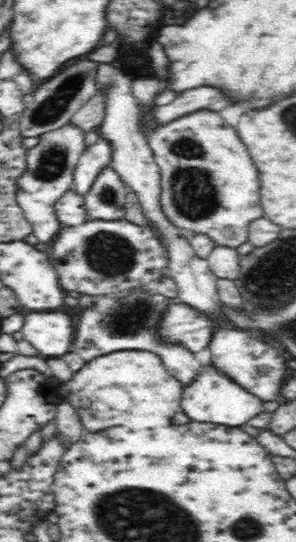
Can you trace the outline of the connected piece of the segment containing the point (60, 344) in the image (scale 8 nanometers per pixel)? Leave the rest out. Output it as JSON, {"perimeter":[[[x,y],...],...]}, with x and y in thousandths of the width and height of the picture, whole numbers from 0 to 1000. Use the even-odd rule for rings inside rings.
{"perimeter":[[[95,576],[74,583],[78,625],[149,657],[209,659],[243,635],[247,594],[216,576]]]}

